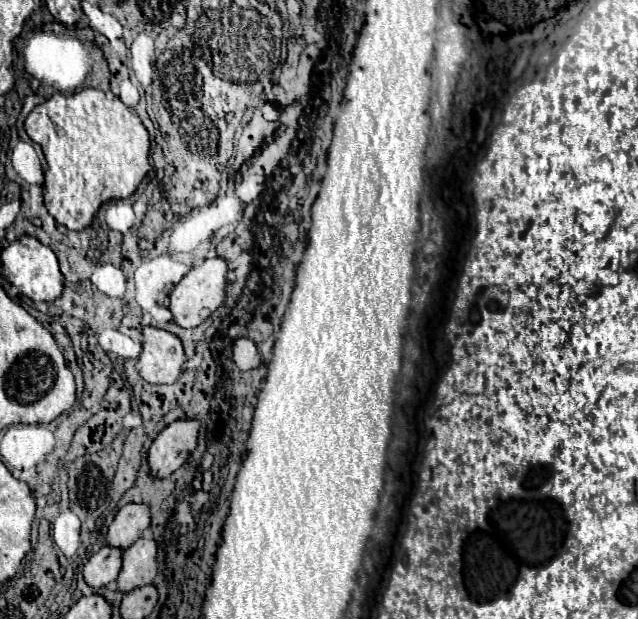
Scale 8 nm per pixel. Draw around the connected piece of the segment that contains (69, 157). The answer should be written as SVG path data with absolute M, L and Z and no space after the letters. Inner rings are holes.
M82 89L74 95L54 93L46 103L32 109L24 121L24 129L28 137L44 151L47 163L44 172L44 205L60 225L72 231L86 229L102 203L130 197L150 171L150 135L140 117L118 97L110 97L100 89Z

